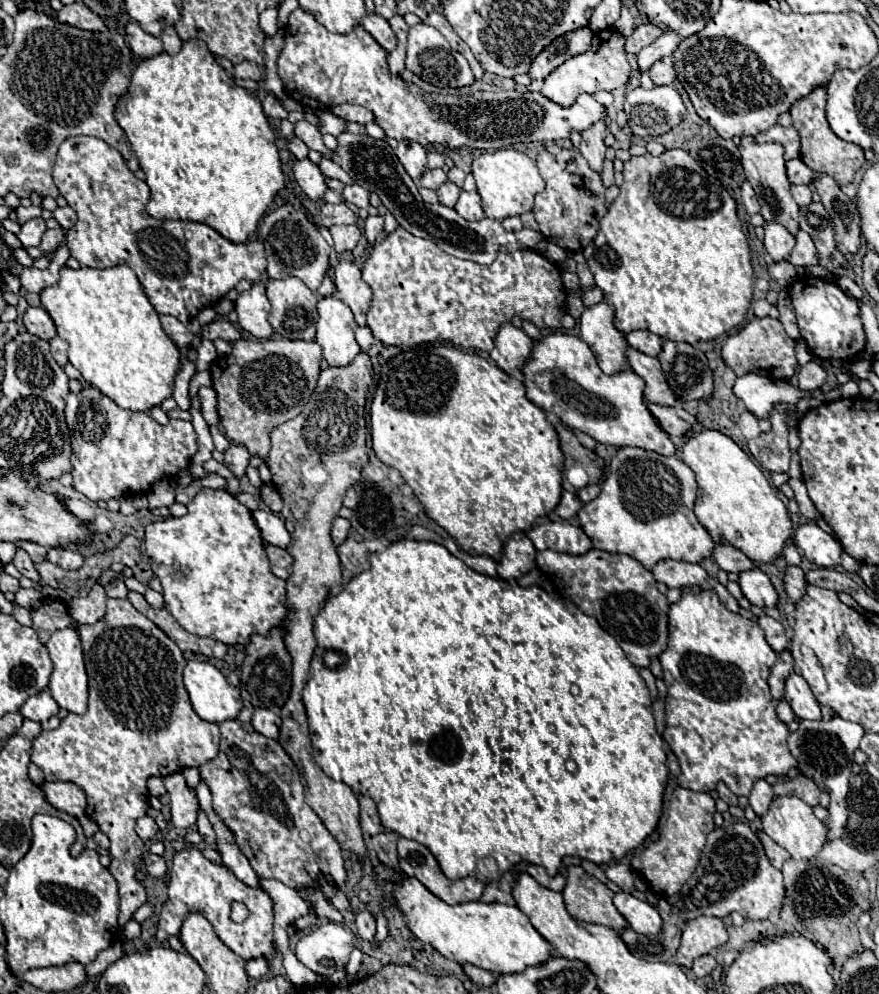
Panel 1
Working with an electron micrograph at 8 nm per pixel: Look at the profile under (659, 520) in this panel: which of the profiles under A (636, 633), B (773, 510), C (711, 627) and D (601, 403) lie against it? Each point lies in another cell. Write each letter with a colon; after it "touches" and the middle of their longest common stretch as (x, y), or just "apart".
A: touches (624, 554)
B: touches (695, 498)
C: apart
D: touches (648, 450)

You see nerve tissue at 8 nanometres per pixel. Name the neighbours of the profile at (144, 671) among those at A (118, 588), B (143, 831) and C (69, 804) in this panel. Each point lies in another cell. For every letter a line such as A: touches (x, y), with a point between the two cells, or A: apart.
A: touches (117, 597)
B: touches (136, 831)
C: touches (77, 787)

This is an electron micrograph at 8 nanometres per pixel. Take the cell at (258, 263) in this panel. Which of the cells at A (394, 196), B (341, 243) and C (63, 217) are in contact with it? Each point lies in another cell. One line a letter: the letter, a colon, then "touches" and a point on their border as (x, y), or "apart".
A: apart
B: apart
C: touches (76, 214)

